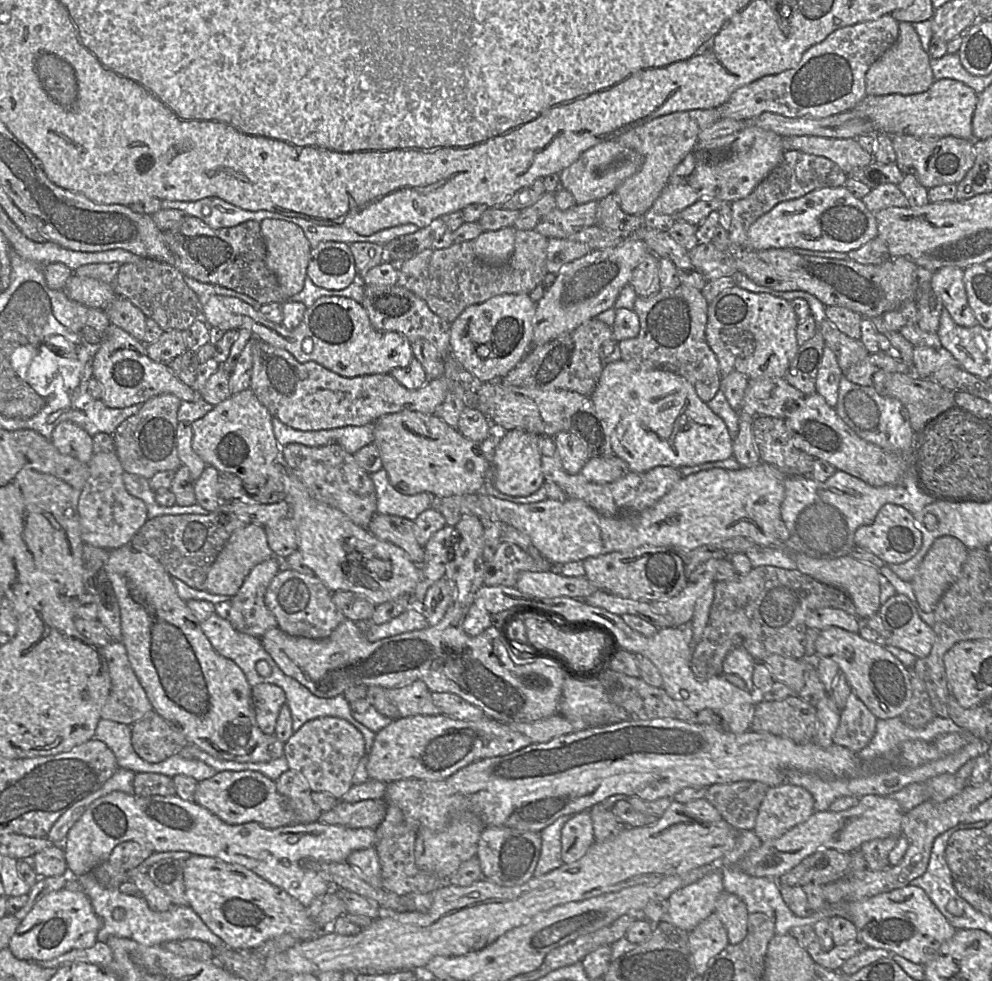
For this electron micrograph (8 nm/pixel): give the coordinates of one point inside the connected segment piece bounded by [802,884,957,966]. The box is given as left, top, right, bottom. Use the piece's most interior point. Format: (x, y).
(905, 921)

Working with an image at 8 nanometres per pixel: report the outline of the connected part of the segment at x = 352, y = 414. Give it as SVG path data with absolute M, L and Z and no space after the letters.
M255 338L253 367L250 381L252 390L259 402L267 408L273 418L285 425L301 431L319 431L344 426L362 426L374 423L386 414L401 411L416 411L434 414L436 408L445 400L450 391L450 381L444 376L429 380L416 390L401 385L390 374L370 374L357 377L340 376L316 362L298 362L285 349L269 345Z

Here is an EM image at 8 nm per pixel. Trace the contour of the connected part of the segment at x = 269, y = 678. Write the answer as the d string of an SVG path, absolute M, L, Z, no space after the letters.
M259 661L256 664L256 668L258 673L260 674L260 678L265 678L266 683L275 684L282 688L286 695L285 704L289 706L292 716L292 726L294 731L298 730L303 724L306 722L320 718L320 717L337 717L344 719L355 726L363 735L365 740L365 751L366 754L359 761L357 768L353 775L353 785L360 785L369 780L369 775L366 770L366 765L368 762L368 754L370 753L371 747L373 745L376 733L371 731L369 728L359 723L354 719L353 711L351 709L350 703L346 700L344 694L340 694L333 698L320 698L312 694L305 686L300 684L297 680L292 677L285 675L278 666L271 665L272 671L268 666L268 663L265 661Z

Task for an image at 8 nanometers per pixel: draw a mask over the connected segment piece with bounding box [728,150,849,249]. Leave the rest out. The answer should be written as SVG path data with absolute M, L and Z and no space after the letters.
M785 151L781 163L748 196L730 203L731 225L728 230L730 241L736 246L750 249L747 231L758 218L776 205L801 198L812 191L842 187L848 178L847 173L827 158L800 151Z

